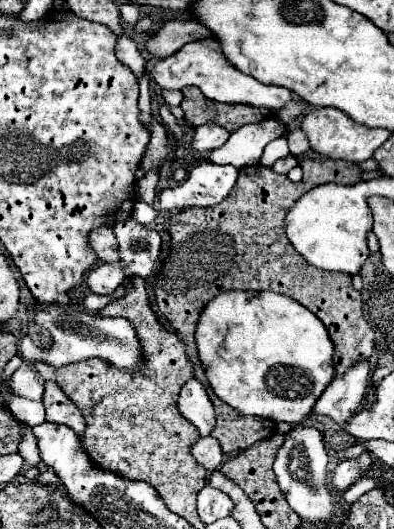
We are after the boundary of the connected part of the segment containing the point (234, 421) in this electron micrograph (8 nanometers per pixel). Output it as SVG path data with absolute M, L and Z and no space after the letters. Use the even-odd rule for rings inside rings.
M303 159L301 161L303 179L299 183L291 183L287 175L279 175L271 167L251 165L243 169L249 171L239 171L239 179L231 195L227 195L223 203L211 209L179 211L177 215L171 217L169 253L159 265L159 269L153 273L157 307L163 313L163 317L171 323L177 337L183 339L187 357L193 363L193 377L199 379L209 393L209 399L217 415L217 425L211 431L211 437L219 441L223 453L227 455L245 451L253 443L269 439L277 431L277 423L263 417L239 415L239 411L235 411L233 407L217 399L215 393L209 391L211 387L199 363L193 333L199 313L203 311L205 303L211 297L229 289L249 289L249 291L271 289L275 293L299 301L309 311L313 311L327 327L327 333L335 347L333 353L335 373L345 373L351 367L351 363L355 363L361 357L369 357L373 353L373 329L363 317L361 293L353 289L351 277L343 273L319 271L311 267L291 247L283 231L283 217L287 215L291 205L303 193L307 193L307 189L326 183L353 185L361 181L359 179L361 169L355 163L347 163L347 161Z

